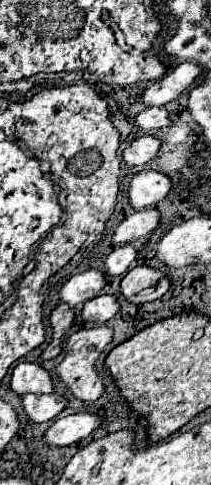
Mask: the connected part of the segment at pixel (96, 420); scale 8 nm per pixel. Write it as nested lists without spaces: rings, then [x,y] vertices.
[[[75,413],[67,417],[59,417],[47,431],[45,431],[45,441],[49,445],[65,447],[79,443],[87,435],[91,435],[97,427],[103,425],[103,417],[95,413]]]

